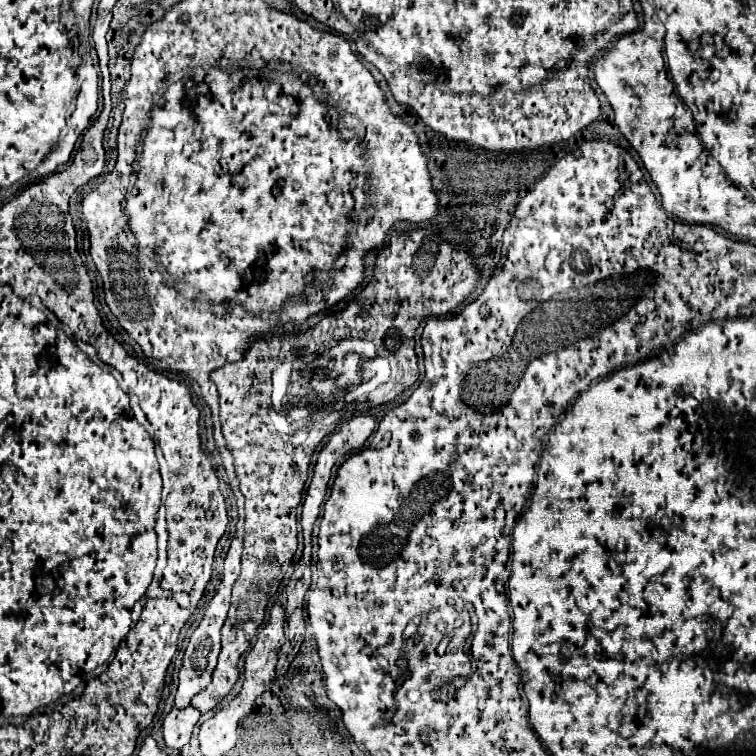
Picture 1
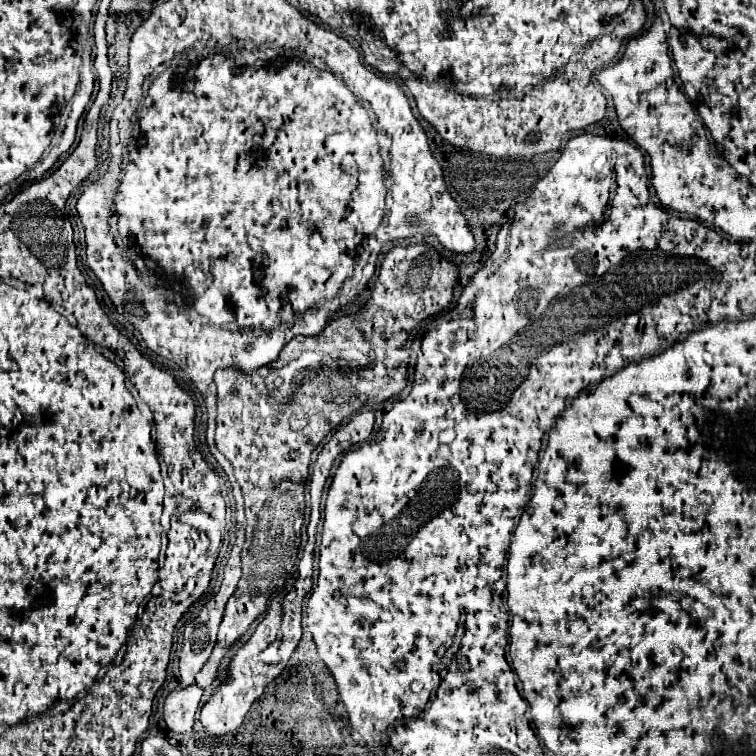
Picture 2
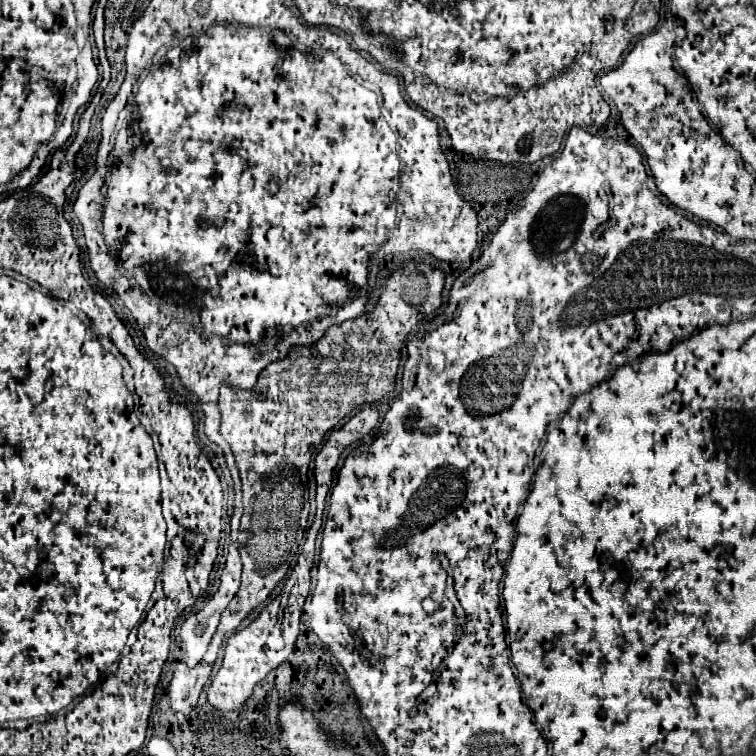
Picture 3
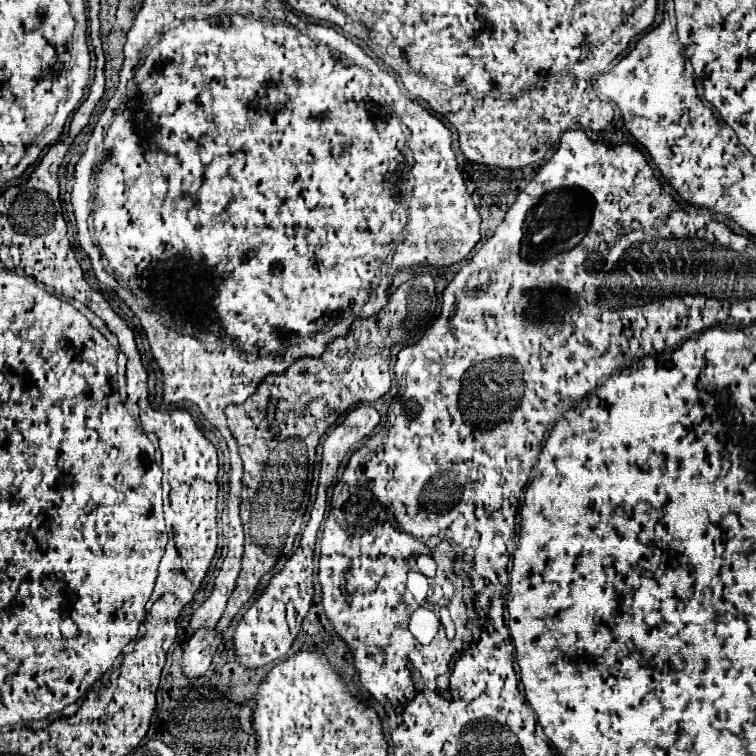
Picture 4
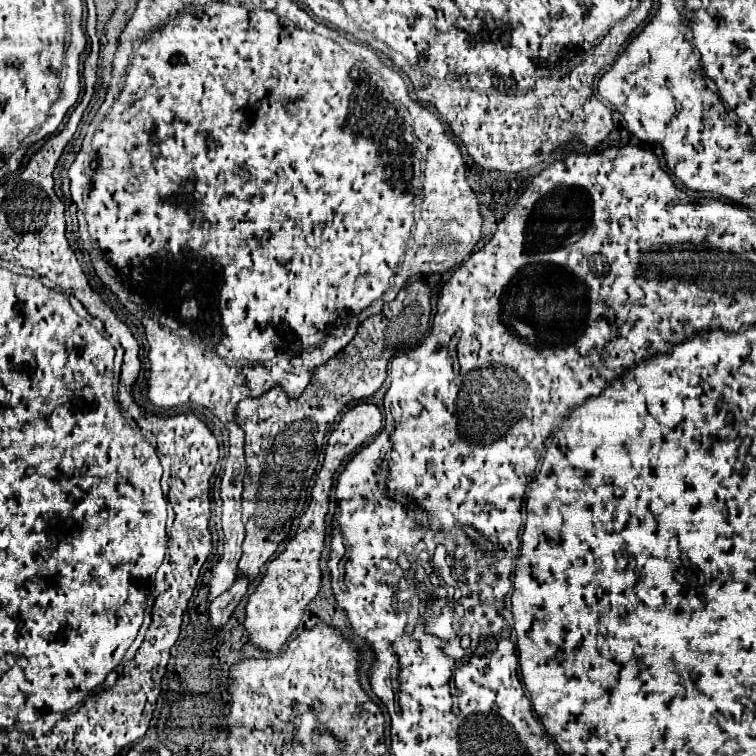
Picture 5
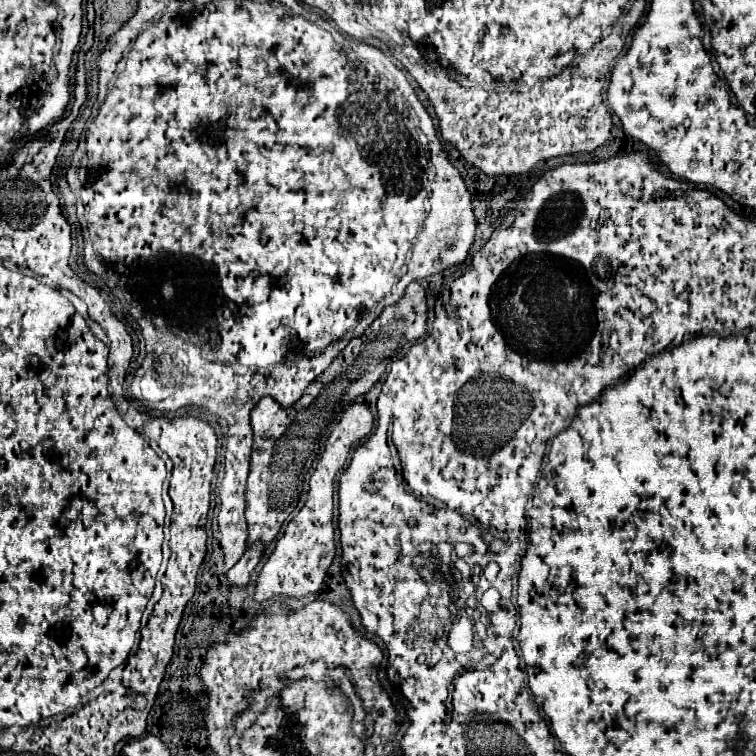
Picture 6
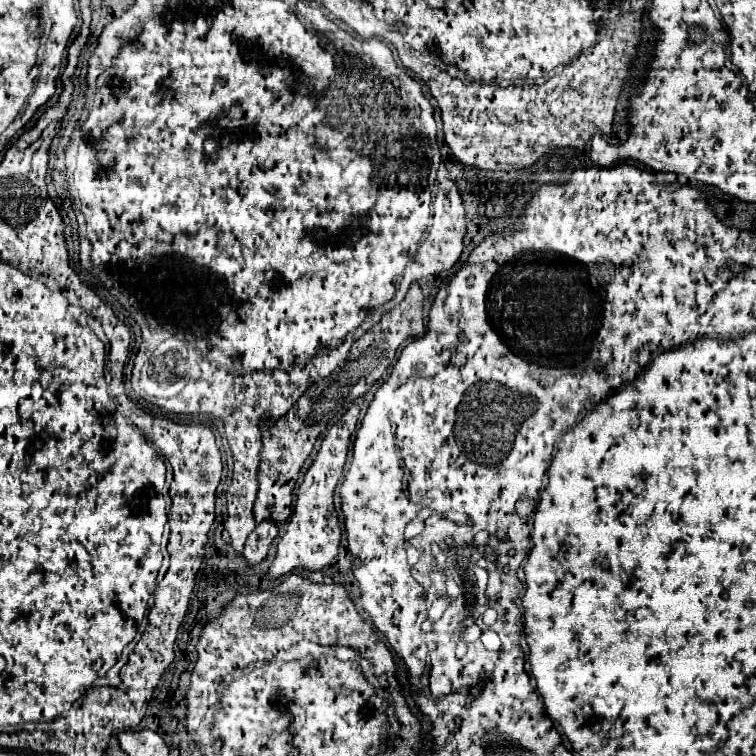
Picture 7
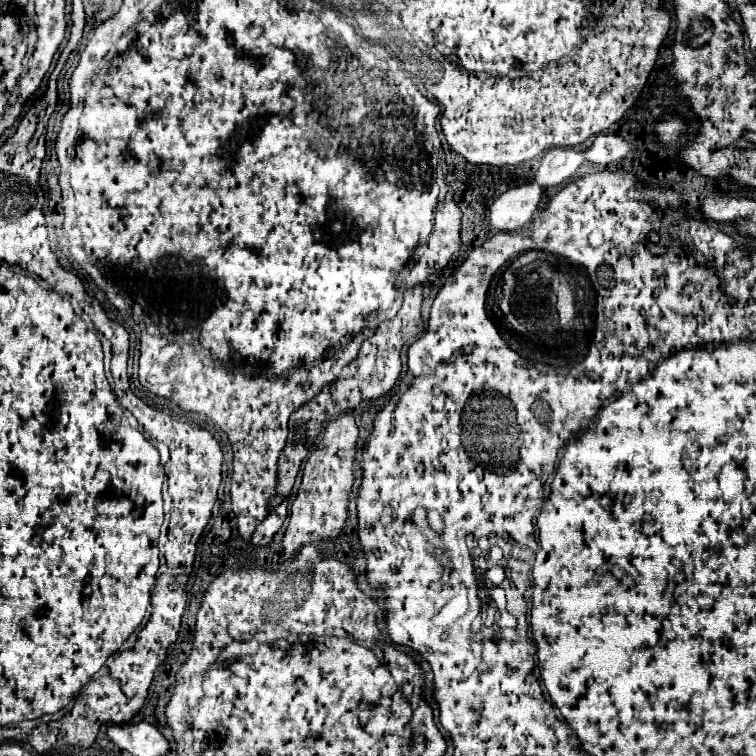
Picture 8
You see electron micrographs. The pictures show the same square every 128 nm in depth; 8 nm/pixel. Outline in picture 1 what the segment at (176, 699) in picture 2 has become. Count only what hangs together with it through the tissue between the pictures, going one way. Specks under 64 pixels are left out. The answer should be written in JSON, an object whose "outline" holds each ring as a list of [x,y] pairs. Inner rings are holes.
{"outline":[[[188,706],[186,710],[172,708],[172,712],[164,718],[164,724],[162,724],[166,748],[180,750],[182,746],[186,746],[190,742],[190,736],[198,718],[200,718],[200,712],[192,706]]]}

